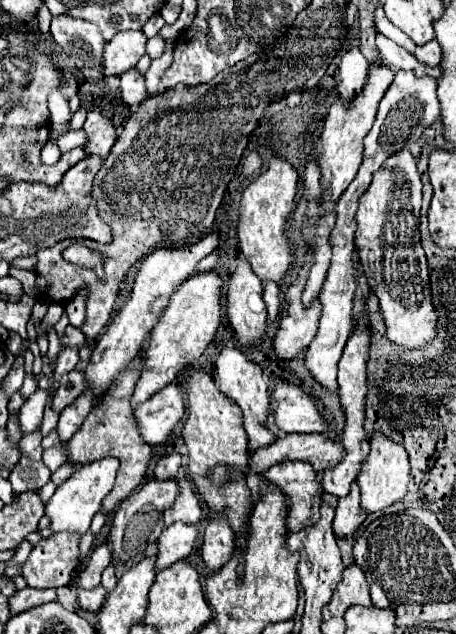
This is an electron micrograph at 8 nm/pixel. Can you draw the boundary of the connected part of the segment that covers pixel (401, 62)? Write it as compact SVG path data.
M376 32L376 46L378 46L378 50L380 50L380 56L382 56L388 64L396 66L396 70L416 70L418 76L424 76L424 74L430 74L430 76L434 76L434 78L440 76L440 68L438 68L438 66L430 68L430 66L420 64L420 62L416 60L416 56L412 56L410 52L406 52L402 46L394 44L392 40L388 40L388 38L386 38L384 34L380 34L380 32Z

